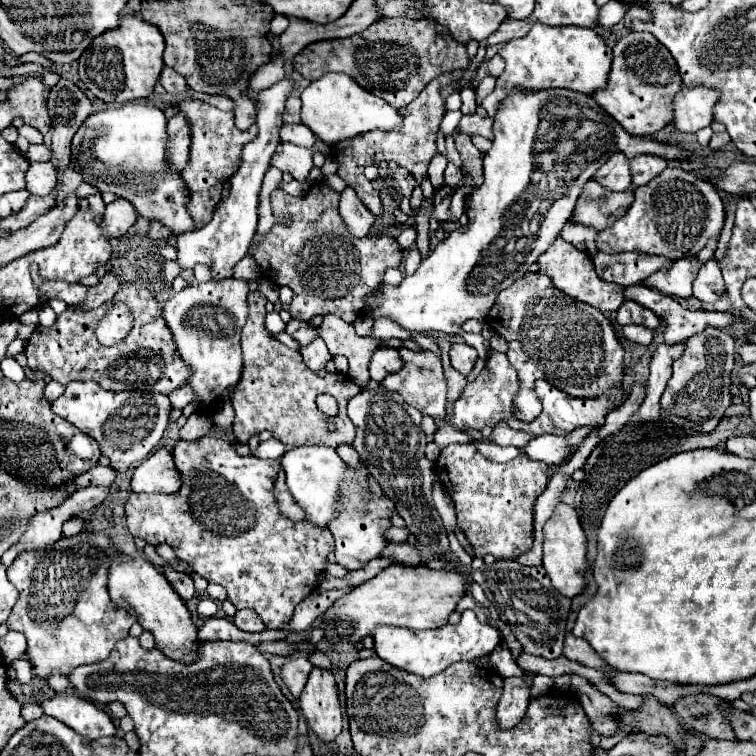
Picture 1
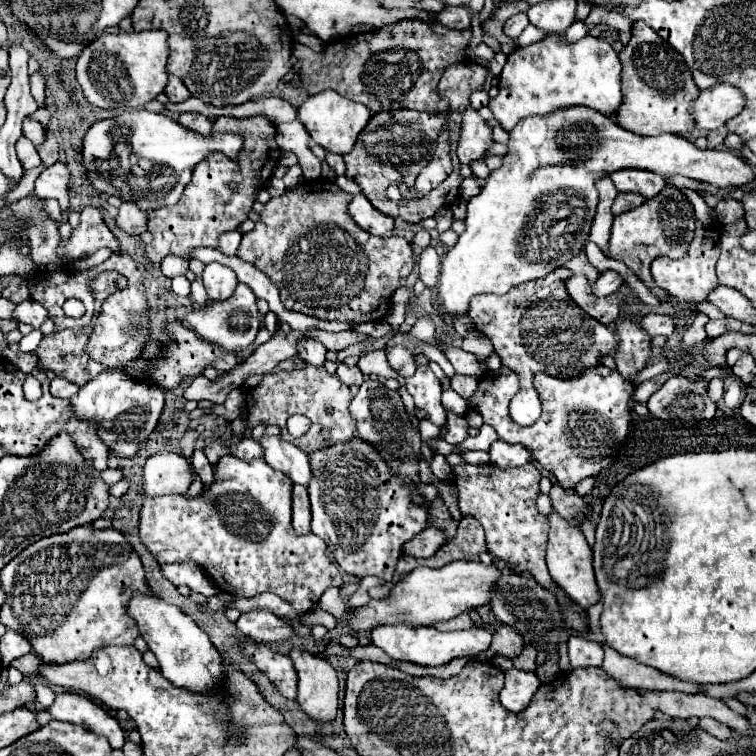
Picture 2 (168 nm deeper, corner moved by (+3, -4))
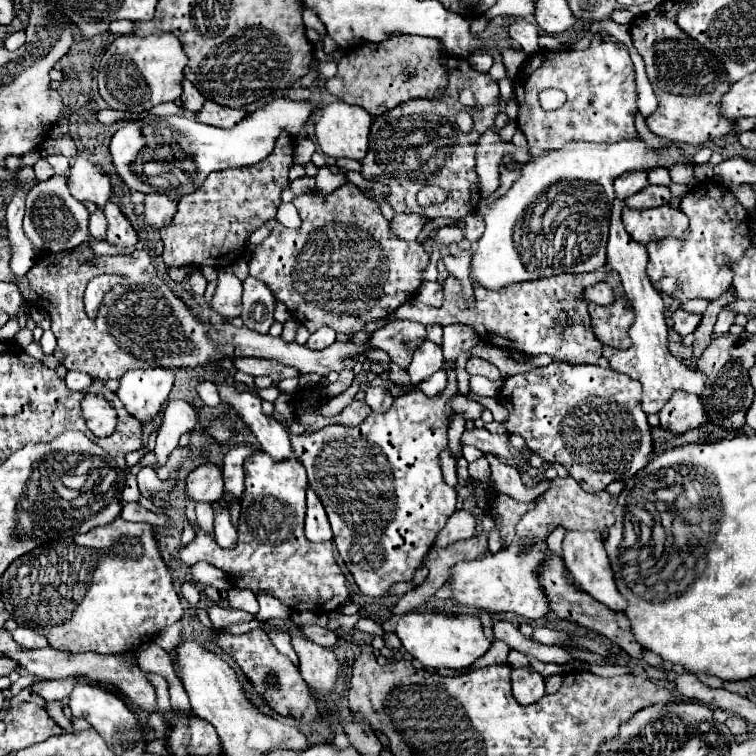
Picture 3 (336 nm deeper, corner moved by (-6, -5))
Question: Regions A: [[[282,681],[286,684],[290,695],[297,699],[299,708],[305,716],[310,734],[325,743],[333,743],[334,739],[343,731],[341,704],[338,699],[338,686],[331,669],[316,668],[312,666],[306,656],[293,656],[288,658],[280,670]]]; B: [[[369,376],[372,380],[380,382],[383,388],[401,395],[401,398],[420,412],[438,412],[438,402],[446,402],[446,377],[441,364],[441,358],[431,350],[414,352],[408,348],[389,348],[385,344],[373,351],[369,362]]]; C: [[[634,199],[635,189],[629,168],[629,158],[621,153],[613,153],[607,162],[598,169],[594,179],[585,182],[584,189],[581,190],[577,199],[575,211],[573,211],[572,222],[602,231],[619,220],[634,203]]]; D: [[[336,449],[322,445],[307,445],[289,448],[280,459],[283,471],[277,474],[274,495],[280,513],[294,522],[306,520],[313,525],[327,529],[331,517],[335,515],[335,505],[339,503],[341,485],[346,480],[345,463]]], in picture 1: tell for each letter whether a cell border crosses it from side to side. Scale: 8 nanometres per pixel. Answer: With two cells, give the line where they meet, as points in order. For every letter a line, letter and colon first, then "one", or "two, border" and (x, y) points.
A: two, border (313, 666), (305, 683), (297, 699)
B: two, border (399, 350), (400, 359), (403, 364), (398, 370), (390, 373), (382, 381), (382, 384)
C: two, border (594, 179), (610, 190), (632, 188)
D: two, border (283, 470), (288, 491), (304, 511), (305, 519)

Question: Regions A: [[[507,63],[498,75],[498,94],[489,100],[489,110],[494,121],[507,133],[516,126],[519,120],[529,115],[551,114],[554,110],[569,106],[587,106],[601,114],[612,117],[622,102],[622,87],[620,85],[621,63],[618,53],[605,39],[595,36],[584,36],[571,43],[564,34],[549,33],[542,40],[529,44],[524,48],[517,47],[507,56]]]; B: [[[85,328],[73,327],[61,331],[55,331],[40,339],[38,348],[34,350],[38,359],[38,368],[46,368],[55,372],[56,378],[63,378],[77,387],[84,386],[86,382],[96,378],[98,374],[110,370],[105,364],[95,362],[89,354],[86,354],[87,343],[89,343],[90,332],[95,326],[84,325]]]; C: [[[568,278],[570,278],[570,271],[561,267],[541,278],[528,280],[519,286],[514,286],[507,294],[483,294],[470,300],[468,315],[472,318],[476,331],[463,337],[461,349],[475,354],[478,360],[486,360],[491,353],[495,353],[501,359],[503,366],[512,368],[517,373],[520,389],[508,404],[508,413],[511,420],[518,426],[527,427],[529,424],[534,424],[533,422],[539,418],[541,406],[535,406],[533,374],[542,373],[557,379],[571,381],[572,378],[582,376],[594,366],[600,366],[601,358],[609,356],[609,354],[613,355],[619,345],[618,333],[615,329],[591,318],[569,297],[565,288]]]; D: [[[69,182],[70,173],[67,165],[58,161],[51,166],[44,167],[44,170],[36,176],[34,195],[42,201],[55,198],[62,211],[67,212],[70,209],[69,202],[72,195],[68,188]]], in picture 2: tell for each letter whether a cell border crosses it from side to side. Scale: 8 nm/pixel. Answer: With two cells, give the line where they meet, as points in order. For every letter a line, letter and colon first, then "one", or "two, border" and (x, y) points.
A: one
B: one
C: two, border (476, 331), (481, 332), (492, 344), (494, 352)
D: one

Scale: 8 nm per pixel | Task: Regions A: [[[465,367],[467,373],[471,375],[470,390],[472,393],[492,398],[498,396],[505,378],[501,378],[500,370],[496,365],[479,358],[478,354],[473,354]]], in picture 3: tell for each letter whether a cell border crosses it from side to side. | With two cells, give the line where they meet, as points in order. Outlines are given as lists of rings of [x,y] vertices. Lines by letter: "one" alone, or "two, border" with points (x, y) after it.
A: two, border (471, 375), (481, 375), (491, 379), (501, 378)

